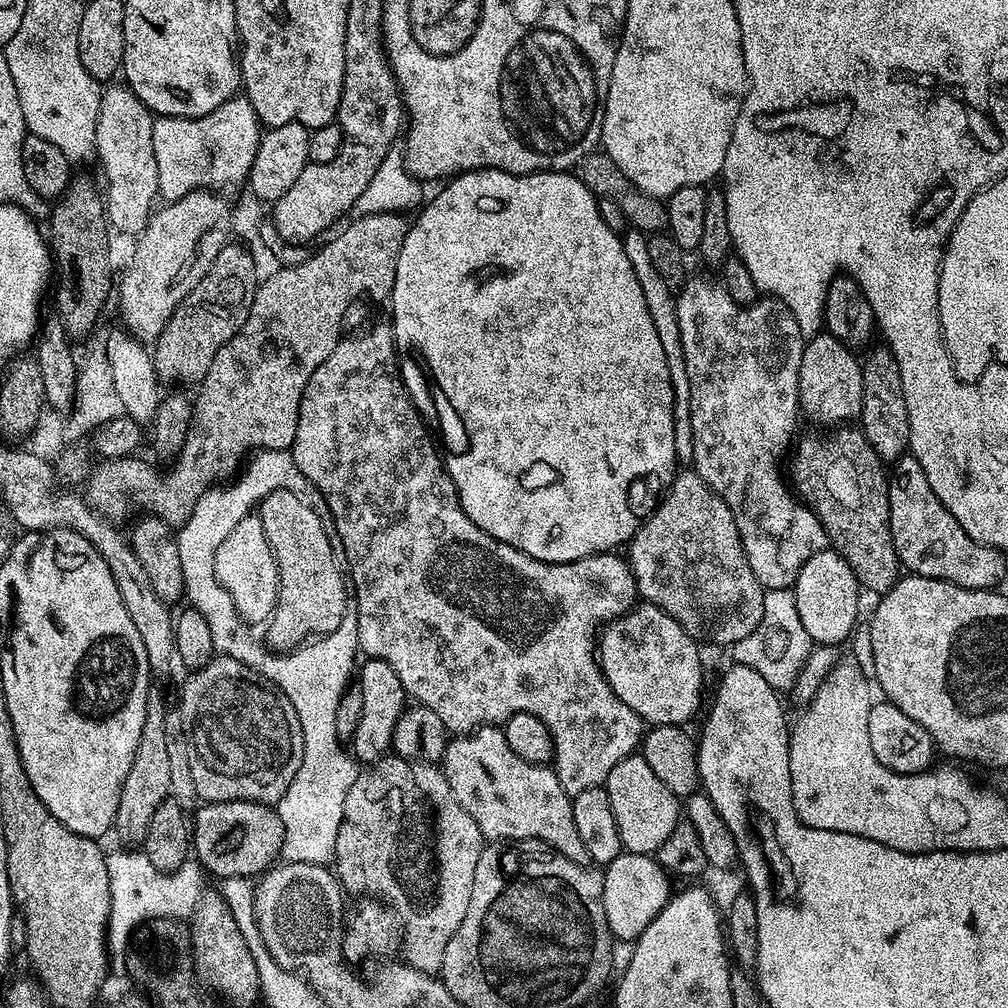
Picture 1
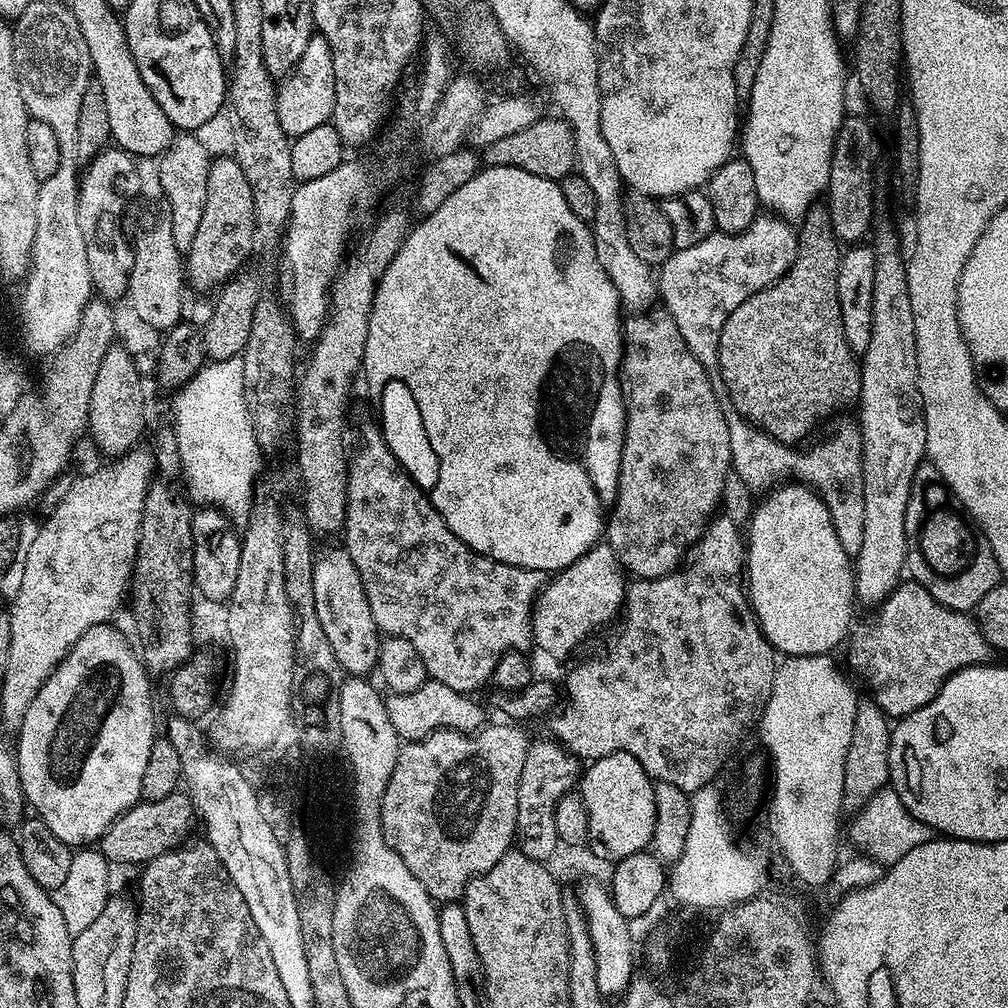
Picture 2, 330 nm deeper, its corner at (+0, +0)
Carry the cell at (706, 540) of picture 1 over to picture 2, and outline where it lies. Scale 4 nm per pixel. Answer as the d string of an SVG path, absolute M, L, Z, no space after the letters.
M645 310L632 314L623 321L624 359L622 361L622 384L626 389L626 415L624 417L624 445L620 459L620 485L616 488L616 499L610 508L606 520L606 543L614 550L620 563L633 577L642 580L653 580L668 572L675 572L678 565L685 559L686 553L699 540L700 535L708 527L708 521L717 515L724 499L724 483L732 467L730 454L730 430L726 430L726 418L721 401L716 401L716 392L712 389L713 377L706 374L702 362L694 358L690 346L682 338L678 326L672 321L667 311Z

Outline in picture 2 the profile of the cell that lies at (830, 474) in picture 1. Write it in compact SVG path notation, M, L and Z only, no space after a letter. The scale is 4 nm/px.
M817 202L808 209L808 213L804 215L802 227L799 229L796 242L796 261L789 266L788 273L779 276L771 286L763 288L758 294L746 298L746 302L742 302L742 306L738 306L738 310L734 310L730 314L730 318L726 318L718 342L718 362L720 363L718 376L719 379L724 379L724 388L728 391L727 399L738 410L738 414L742 418L746 418L756 425L760 431L769 432L774 439L793 446L799 445L801 443L799 440L807 441L813 435L811 432L815 430L816 423L820 419L823 421L825 418L835 417L848 410L851 404L853 407L860 399L860 360L857 353L853 352L852 347L846 342L846 334L842 330L842 310L838 306L838 266L842 255L841 241L836 239L830 222L830 214L823 203Z

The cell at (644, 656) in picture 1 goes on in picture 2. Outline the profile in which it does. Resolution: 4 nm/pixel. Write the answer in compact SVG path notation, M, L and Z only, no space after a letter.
M598 542L582 558L545 583L532 609L532 639L548 656L564 660L595 628L611 625L624 607L626 569L606 542Z

